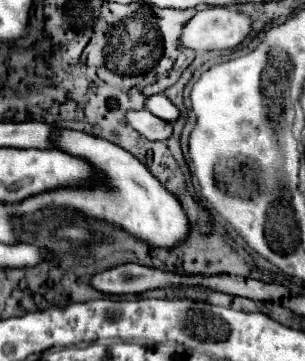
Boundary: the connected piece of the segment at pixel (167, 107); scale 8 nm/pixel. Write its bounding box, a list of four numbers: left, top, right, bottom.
[146,94,180,122]

